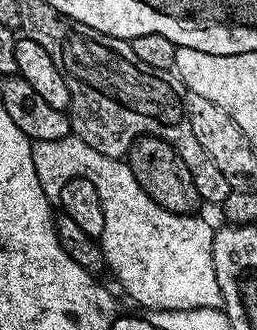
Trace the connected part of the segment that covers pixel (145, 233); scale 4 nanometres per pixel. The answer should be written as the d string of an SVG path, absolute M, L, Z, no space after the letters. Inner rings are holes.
M70 137L59 141L36 141L33 143L33 160L35 173L39 173L39 185L43 185L43 193L50 201L60 200L61 190L67 181L83 179L91 181L98 190L103 206L104 225L106 231L101 234L102 244L110 243L104 248L106 264L117 263L117 279L121 287L138 303L151 311L186 311L187 309L220 308L223 304L223 293L219 289L219 281L215 277L213 264L213 231L205 223L193 223L193 215L175 214L164 211L135 181L135 175L128 162L100 155L91 145L82 139Z

